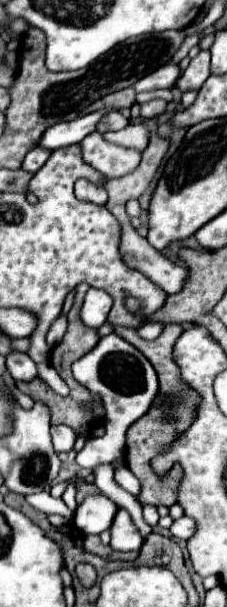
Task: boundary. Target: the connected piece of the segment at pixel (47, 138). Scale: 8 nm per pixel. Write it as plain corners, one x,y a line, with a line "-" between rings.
110,109
96,111
96,113
90,113
90,115
82,115
82,117
76,117
72,121
60,121
60,123
48,127
44,131
44,135
40,137
40,143
38,145
42,149
56,151
56,149
62,149
62,147
80,143
88,133
92,133
96,129
96,123
100,121
100,117
106,111
110,111

